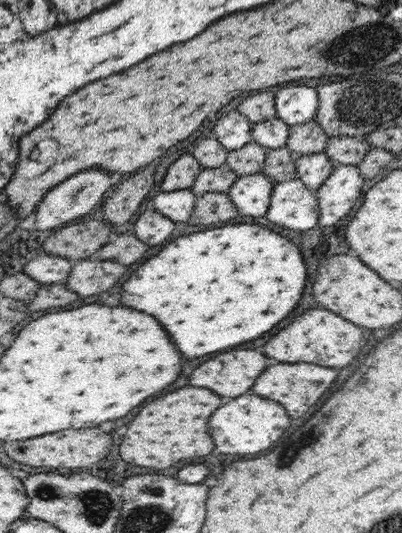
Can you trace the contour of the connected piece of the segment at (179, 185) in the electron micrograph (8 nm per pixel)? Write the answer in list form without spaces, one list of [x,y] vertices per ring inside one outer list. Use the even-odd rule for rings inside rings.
[[[191,153],[181,155],[167,168],[164,178],[160,183],[160,190],[162,192],[188,190],[194,185],[196,176],[201,170],[200,163],[194,159]]]

